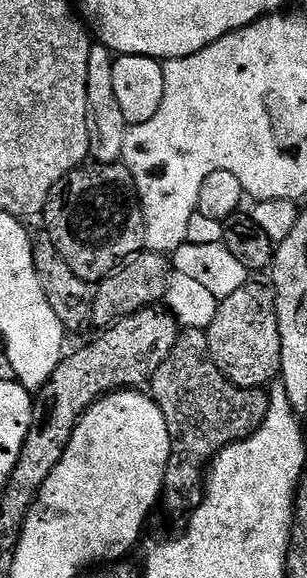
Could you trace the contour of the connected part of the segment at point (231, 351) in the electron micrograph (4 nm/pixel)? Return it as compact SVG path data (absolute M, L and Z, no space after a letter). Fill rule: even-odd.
M247 282L229 297L221 299L214 322L206 329L208 353L218 370L239 388L264 388L280 374L282 342L278 334L276 294L267 283Z

